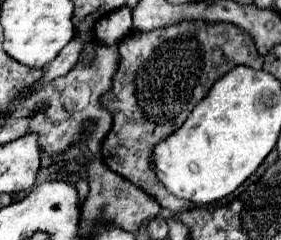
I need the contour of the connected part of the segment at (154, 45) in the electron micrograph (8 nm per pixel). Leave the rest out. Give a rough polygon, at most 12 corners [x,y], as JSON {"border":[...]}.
{"border":[[233,24],[133,32],[103,106],[103,162],[161,208],[193,206],[153,148],[231,68],[261,68]]}

